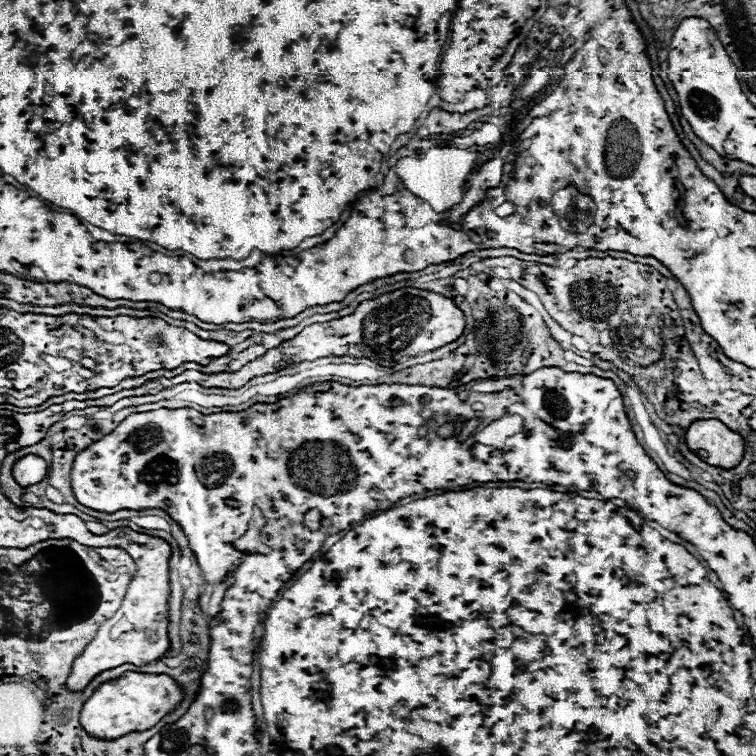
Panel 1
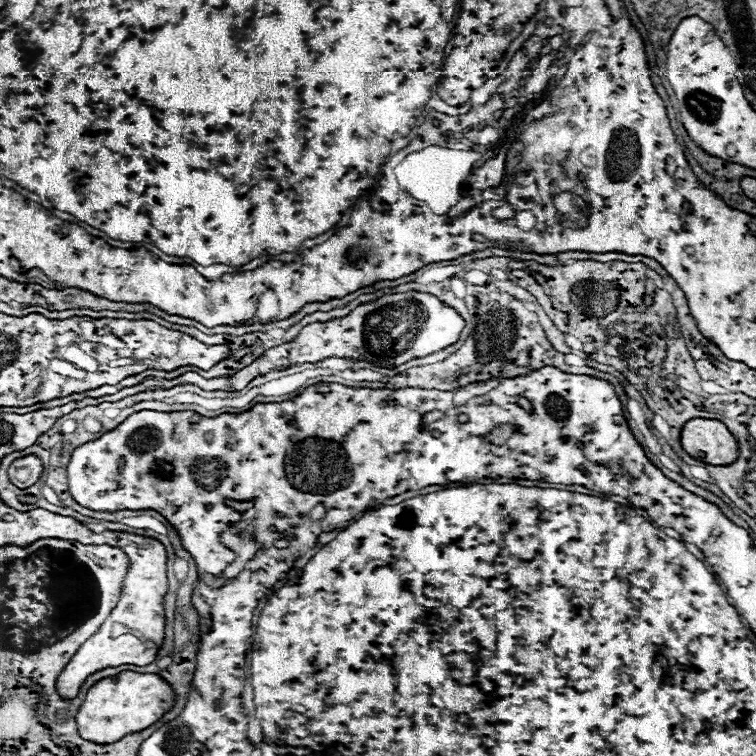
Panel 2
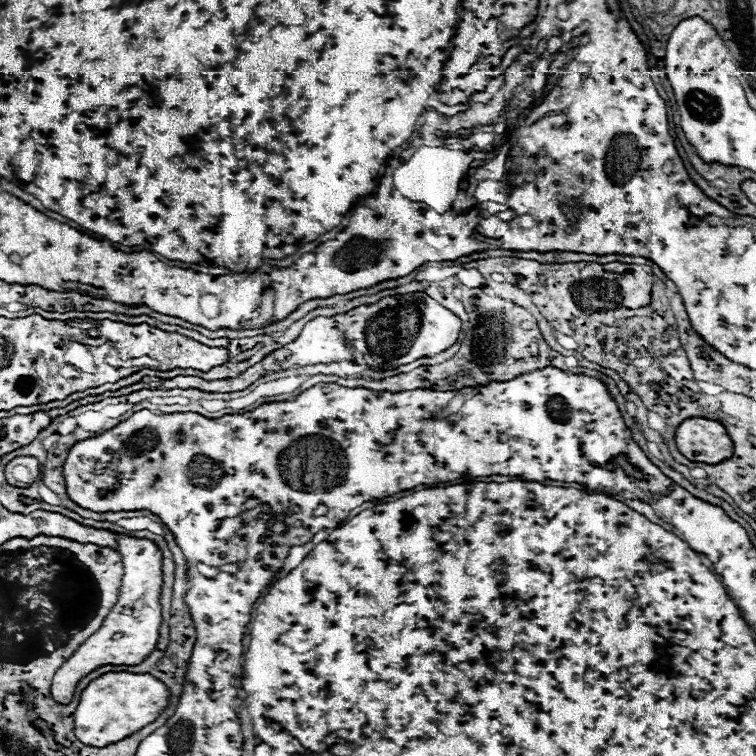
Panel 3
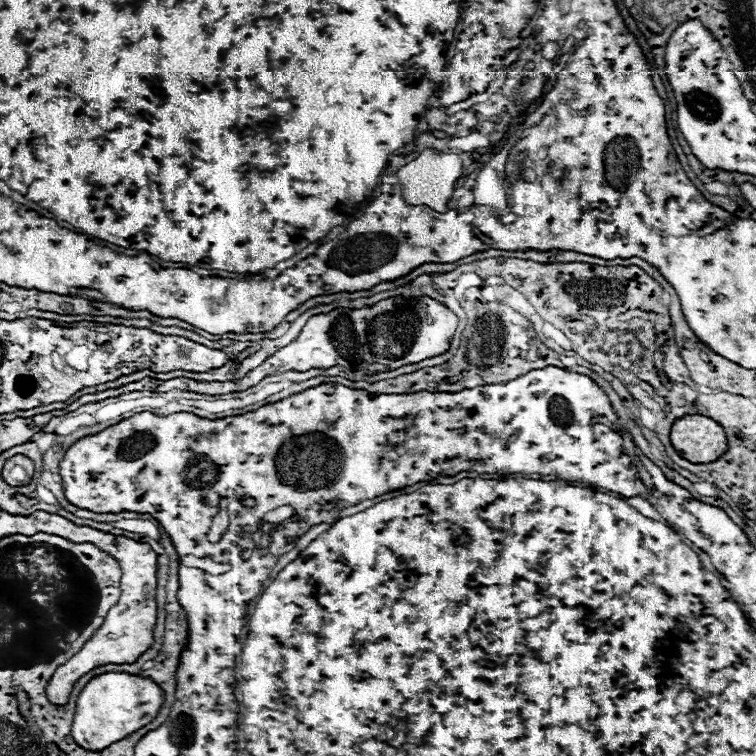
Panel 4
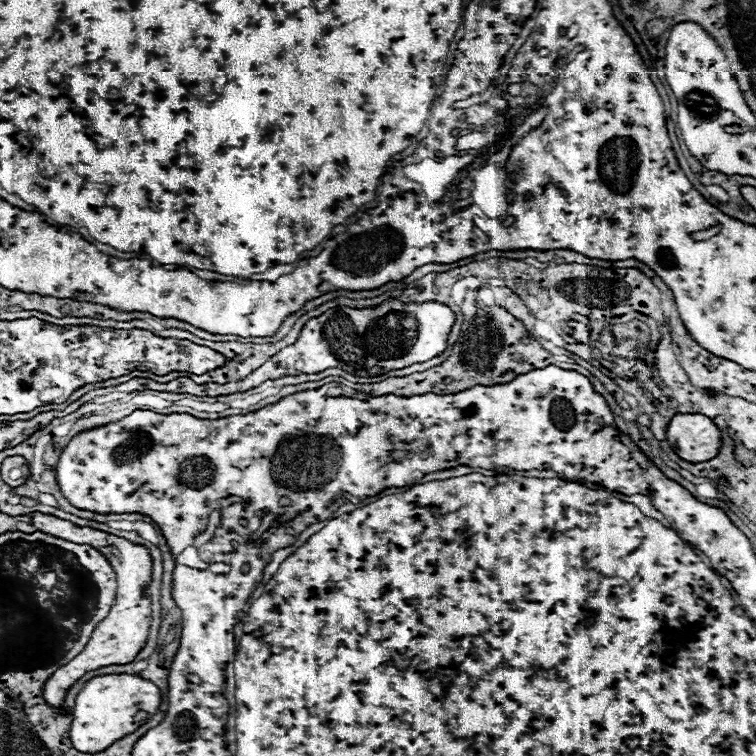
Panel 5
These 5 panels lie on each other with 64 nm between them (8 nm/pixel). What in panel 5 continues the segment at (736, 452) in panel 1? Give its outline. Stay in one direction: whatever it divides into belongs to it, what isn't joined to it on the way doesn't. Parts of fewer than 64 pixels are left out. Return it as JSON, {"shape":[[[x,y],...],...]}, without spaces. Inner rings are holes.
{"shape":[[[676,414],[668,424],[666,438],[682,460],[694,464],[712,460],[722,446],[720,428],[702,414]]]}

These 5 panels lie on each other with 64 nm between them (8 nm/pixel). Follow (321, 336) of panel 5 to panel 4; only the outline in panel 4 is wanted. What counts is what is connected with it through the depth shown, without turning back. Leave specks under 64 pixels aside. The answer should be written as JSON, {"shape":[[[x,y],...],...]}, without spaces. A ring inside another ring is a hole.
{"shape":[[[424,296],[424,298],[386,298],[368,308],[338,308],[328,314],[312,316],[302,328],[300,336],[288,346],[280,348],[276,354],[266,358],[260,366],[250,370],[240,380],[228,382],[198,382],[192,378],[172,378],[172,380],[156,380],[142,378],[134,382],[136,390],[186,390],[200,394],[228,394],[242,392],[250,386],[256,386],[264,376],[298,370],[306,372],[310,368],[330,368],[330,366],[346,366],[354,370],[362,370],[366,374],[396,370],[406,364],[420,362],[424,358],[432,358],[444,354],[450,348],[450,340],[458,328],[458,318],[440,302]]]}

